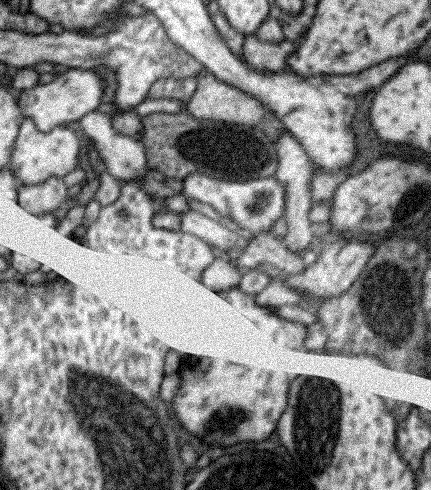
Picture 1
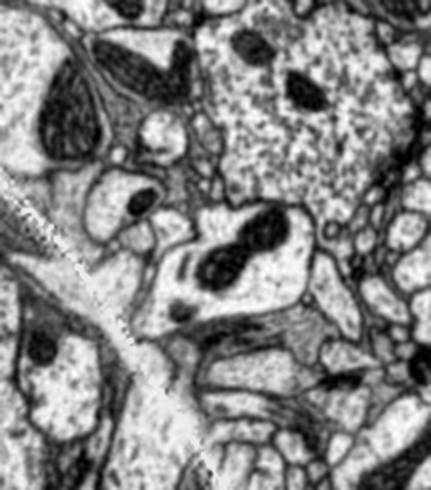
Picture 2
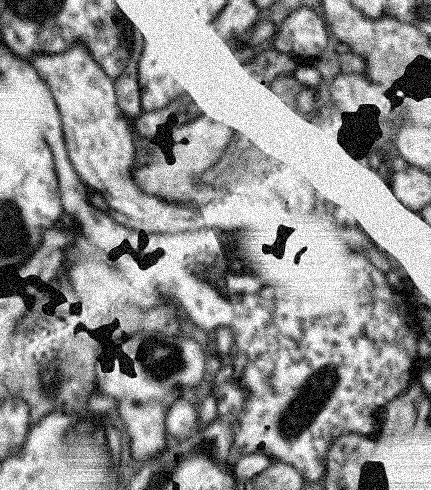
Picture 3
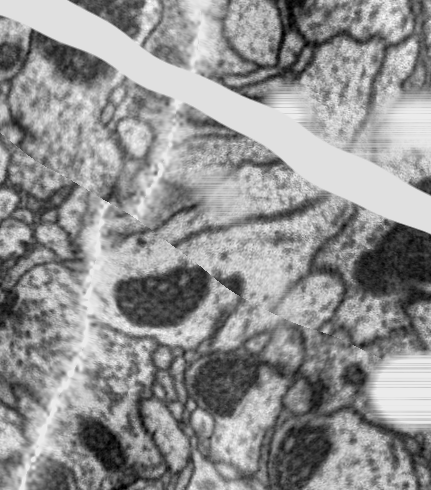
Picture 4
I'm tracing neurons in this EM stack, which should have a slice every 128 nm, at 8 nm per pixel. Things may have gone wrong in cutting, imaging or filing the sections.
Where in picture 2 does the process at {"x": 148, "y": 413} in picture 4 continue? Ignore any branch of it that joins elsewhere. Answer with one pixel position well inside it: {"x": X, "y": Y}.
{"x": 154, "y": 67}

